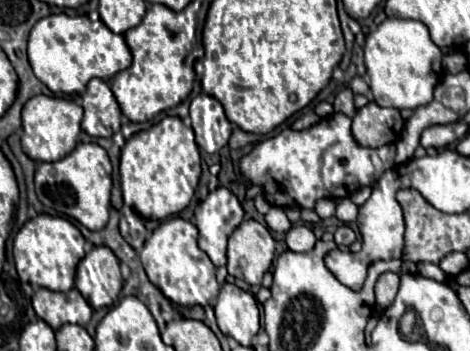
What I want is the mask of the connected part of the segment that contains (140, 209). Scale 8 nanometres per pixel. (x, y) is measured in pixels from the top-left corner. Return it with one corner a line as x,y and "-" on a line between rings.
167,116
159,124
131,136
121,150
123,200
147,220
163,220
185,210
201,176
201,154
193,130
181,118

